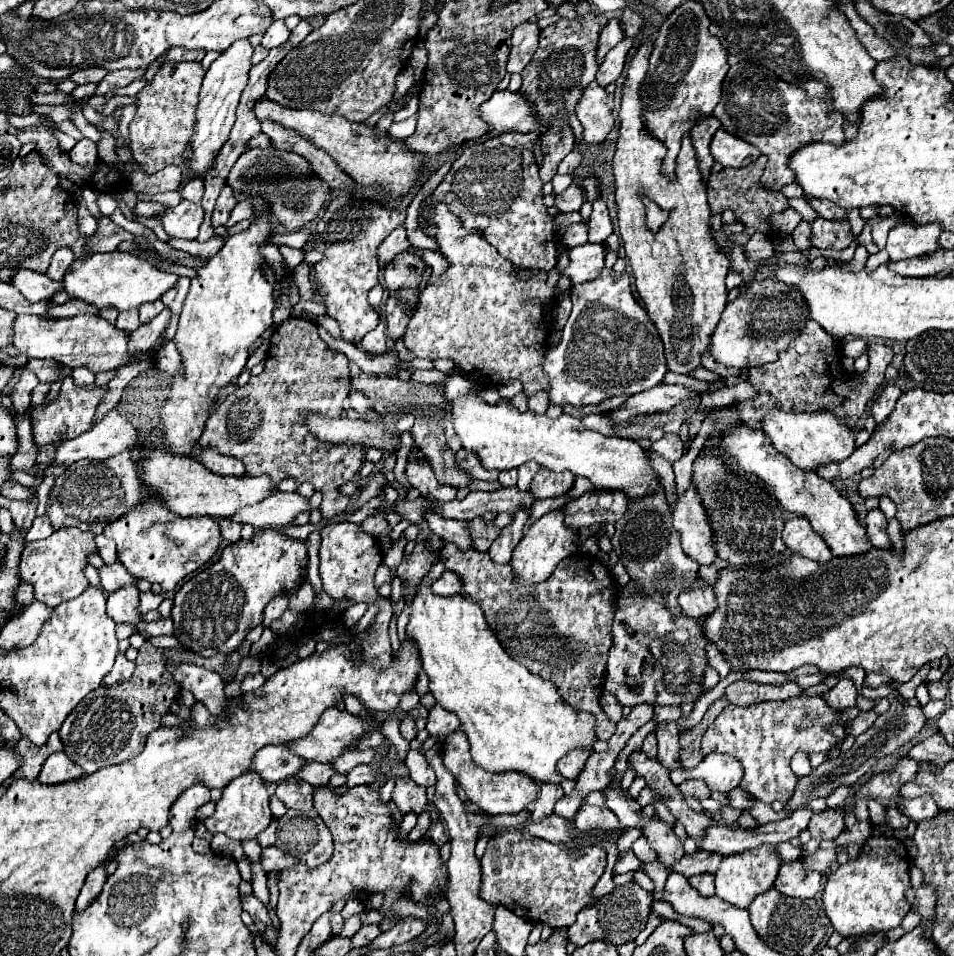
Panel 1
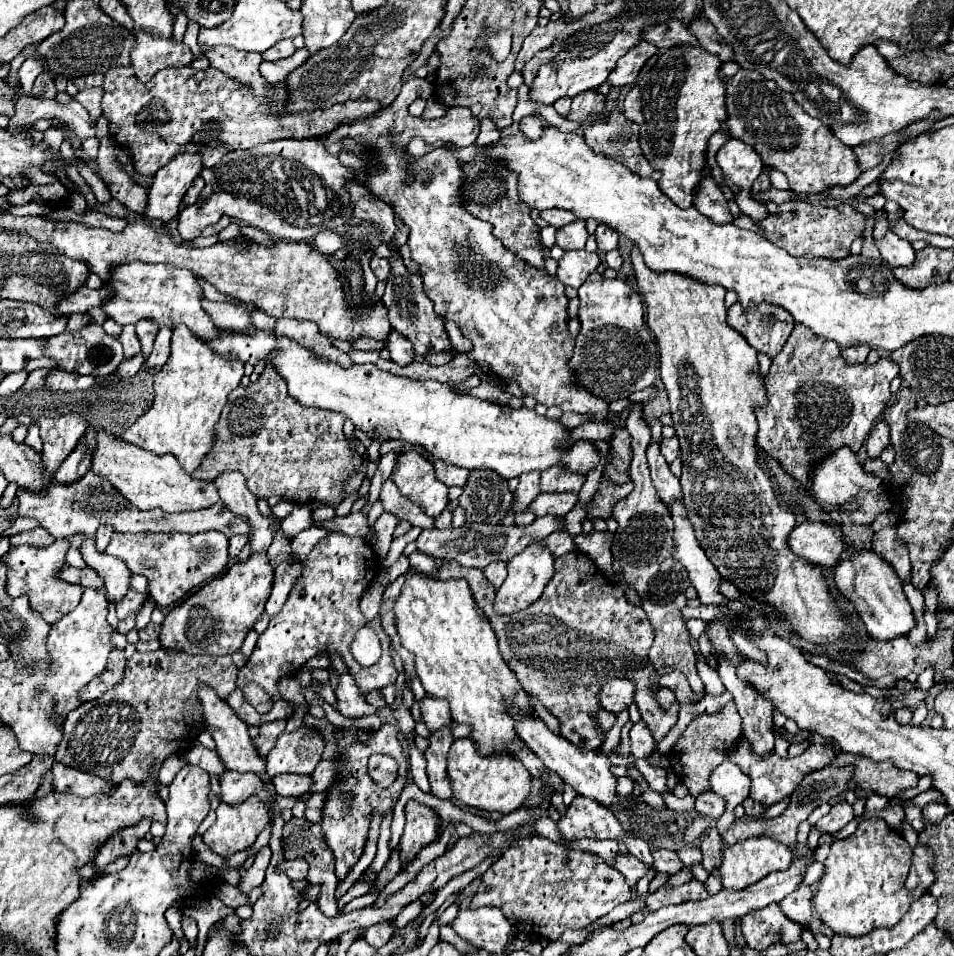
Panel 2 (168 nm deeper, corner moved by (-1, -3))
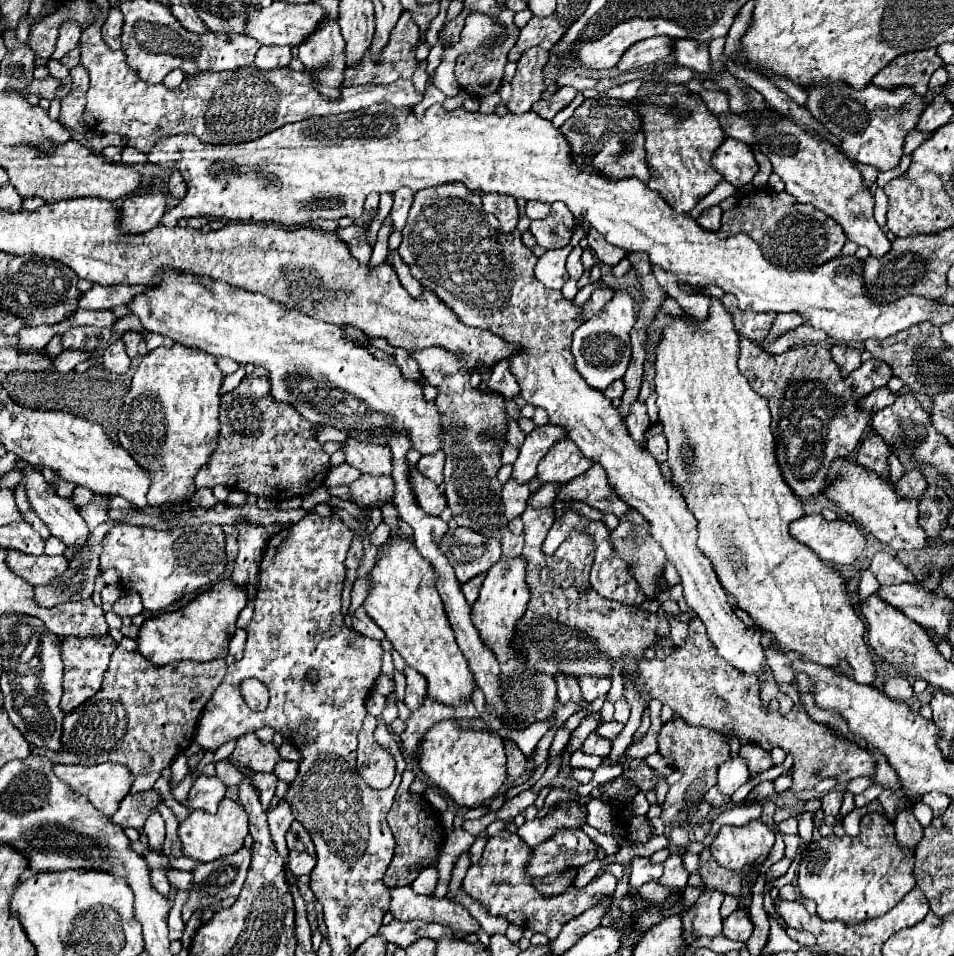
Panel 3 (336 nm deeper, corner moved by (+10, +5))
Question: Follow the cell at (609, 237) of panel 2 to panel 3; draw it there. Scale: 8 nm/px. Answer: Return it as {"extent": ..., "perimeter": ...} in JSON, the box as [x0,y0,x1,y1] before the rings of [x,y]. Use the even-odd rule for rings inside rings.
{"extent":[588,230,626,266],"perimeter":[[[590,230],[590,232],[588,232],[588,242],[590,242],[590,250],[592,250],[592,252],[598,256],[598,260],[602,260],[606,266],[614,266],[614,264],[618,264],[618,262],[626,256],[624,250],[620,250],[618,246],[608,244],[602,234],[596,234],[596,230]]]}

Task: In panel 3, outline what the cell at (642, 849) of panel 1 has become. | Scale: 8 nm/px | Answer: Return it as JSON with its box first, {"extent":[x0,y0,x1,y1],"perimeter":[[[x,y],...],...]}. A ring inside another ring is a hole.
{"extent":[660,854,688,888],"perimeter":[[[670,854],[664,862],[662,862],[664,874],[660,878],[660,884],[668,886],[668,888],[684,888],[688,882],[688,872],[682,866],[682,856],[680,854]]]}

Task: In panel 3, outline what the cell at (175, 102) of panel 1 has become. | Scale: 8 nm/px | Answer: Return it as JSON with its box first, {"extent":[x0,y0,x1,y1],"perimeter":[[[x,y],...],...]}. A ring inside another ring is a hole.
{"extent":[80,2,422,154],"perimeter":[[[93,2],[92,8],[96,13],[95,22],[82,32],[80,38],[80,64],[84,64],[84,68],[90,74],[84,120],[94,132],[112,132],[128,138],[128,146],[144,154],[148,154],[148,150],[152,150],[160,138],[176,134],[192,134],[206,144],[240,144],[256,140],[284,124],[306,120],[312,116],[358,112],[360,108],[368,108],[380,102],[388,102],[390,106],[416,106],[422,100],[422,96],[416,94],[412,82],[400,78],[386,86],[366,84],[356,88],[344,88],[340,92],[340,102],[336,102],[336,98],[324,98],[324,94],[316,90],[316,82],[312,82],[312,76],[304,72],[276,68],[266,70],[264,74],[264,70],[260,70],[254,64],[244,66],[238,72],[230,70],[194,74],[192,80],[184,78],[184,82],[178,88],[166,88],[164,84],[148,84],[126,66],[126,54],[122,50],[112,50],[104,44],[101,36],[104,16],[97,3]]]}

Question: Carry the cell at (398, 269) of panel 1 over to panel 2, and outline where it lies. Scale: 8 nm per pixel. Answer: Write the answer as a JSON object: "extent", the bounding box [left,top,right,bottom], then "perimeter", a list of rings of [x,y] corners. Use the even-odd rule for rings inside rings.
{"extent":[371,256,389,280],"perimeter":[[[373,256],[371,258],[371,270],[377,276],[377,280],[387,280],[387,274],[389,274],[389,262],[387,262],[387,258]]]}

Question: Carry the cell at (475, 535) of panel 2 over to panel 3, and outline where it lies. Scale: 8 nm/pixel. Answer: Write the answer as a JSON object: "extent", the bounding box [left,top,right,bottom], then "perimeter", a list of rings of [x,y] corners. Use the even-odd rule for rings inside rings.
{"extent":[438,528,502,582],"perimeter":[[[456,528],[454,532],[448,530],[438,546],[454,566],[458,582],[466,582],[486,572],[502,556],[500,540],[468,528]]]}

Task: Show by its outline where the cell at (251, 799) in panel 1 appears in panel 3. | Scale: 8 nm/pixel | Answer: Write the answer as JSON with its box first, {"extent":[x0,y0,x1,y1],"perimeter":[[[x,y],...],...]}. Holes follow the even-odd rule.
{"extent":[178,798,248,862],"perimeter":[[[224,798],[220,802],[216,814],[204,814],[204,810],[194,810],[184,822],[180,822],[178,828],[184,854],[200,862],[212,862],[226,854],[238,852],[244,844],[246,834],[248,834],[248,812],[240,806],[240,802],[230,798]]]}

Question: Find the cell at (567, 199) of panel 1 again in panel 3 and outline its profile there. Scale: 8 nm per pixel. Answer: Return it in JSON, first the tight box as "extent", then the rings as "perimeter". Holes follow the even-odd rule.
{"extent":[526,202,550,220],"perimeter":[[[528,202],[526,206],[526,216],[530,220],[538,220],[538,218],[546,218],[550,214],[550,206],[542,204],[542,202]]]}

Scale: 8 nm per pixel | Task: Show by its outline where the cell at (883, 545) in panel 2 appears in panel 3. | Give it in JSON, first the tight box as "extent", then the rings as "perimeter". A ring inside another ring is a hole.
{"extent":[868,552,914,584],"perimeter":[[[876,552],[870,568],[868,568],[880,584],[900,584],[900,582],[914,582],[914,574],[902,564],[898,562],[896,556],[890,556],[886,552]]]}

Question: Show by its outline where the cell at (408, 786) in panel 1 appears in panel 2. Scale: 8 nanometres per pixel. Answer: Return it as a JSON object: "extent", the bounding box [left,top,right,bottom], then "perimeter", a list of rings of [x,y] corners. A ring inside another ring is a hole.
{"extent":[399,800,439,866],"perimeter":[[[409,800],[405,806],[405,816],[407,816],[407,824],[401,836],[401,844],[399,844],[401,866],[411,862],[419,854],[421,848],[425,848],[427,844],[439,838],[437,814],[431,808],[415,800]]]}

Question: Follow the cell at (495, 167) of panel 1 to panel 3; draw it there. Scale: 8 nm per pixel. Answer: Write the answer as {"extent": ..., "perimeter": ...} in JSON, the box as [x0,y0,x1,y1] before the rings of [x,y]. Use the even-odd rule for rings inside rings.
{"extent":[478,194,518,232],"perimeter":[[[478,194],[482,198],[482,206],[488,214],[494,214],[500,222],[502,232],[512,232],[518,224],[518,206],[516,198],[508,198],[504,194]]]}

